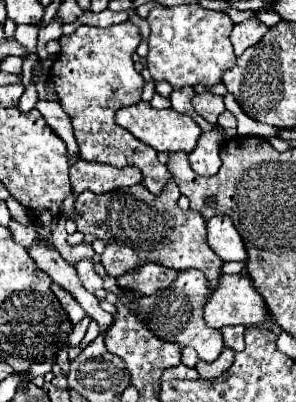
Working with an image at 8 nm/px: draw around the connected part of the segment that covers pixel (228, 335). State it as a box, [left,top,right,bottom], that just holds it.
[220,325,246,351]

